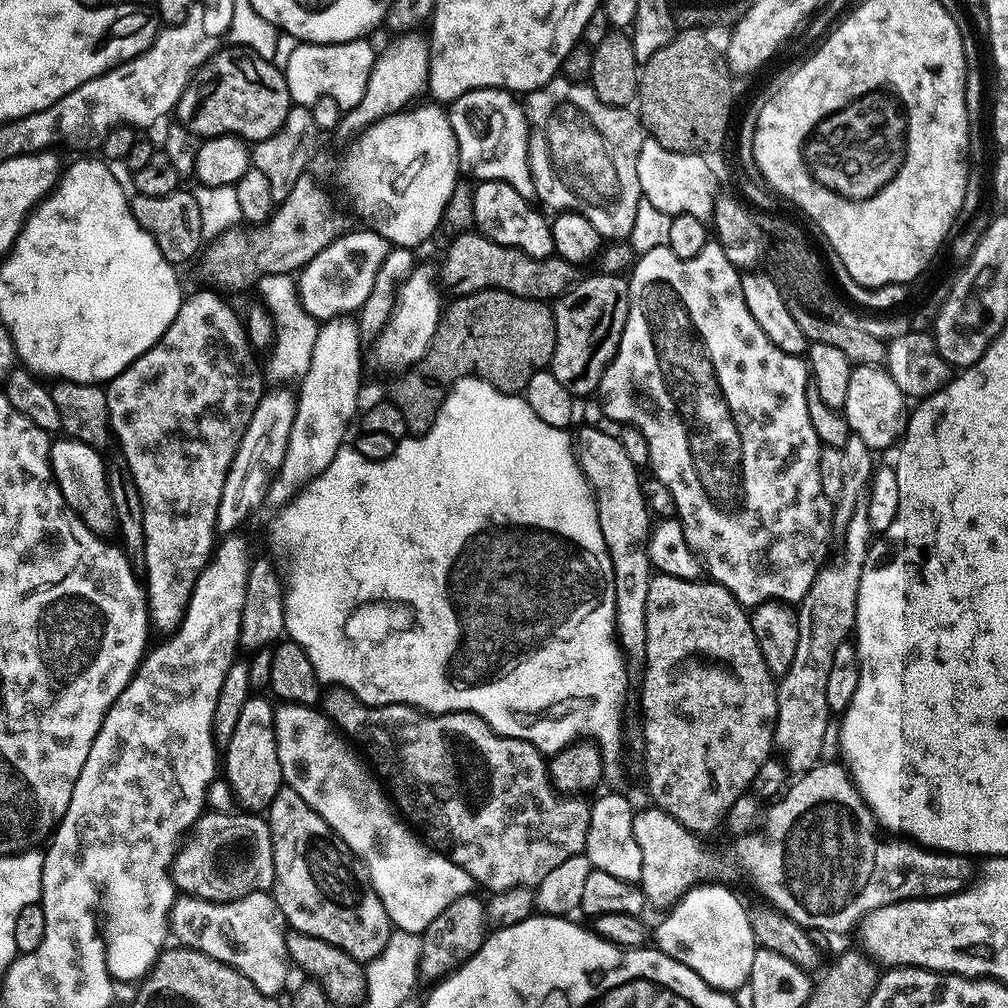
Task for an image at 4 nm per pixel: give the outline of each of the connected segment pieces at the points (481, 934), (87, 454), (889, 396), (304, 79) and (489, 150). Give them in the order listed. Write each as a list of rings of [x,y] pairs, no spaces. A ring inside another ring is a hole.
[[[469,894],[458,898],[446,910],[440,914],[422,933],[421,958],[419,966],[419,979],[439,982],[448,975],[455,972],[460,965],[467,960],[473,959],[476,953],[484,947],[486,935],[486,904],[483,899],[479,900],[476,894]]]
[[[56,438],[52,440],[52,477],[62,490],[62,498],[82,518],[88,529],[101,538],[108,538],[117,531],[114,501],[108,485],[106,461],[97,449],[86,446],[81,440]]]
[[[857,364],[850,374],[850,387],[842,411],[848,419],[851,435],[862,438],[862,442],[866,442],[870,449],[891,449],[906,430],[910,404],[904,392],[898,390],[898,382],[894,382],[887,367],[879,364]]]
[[[365,38],[341,44],[297,43],[297,48],[289,54],[288,61],[282,64],[293,105],[316,106],[325,96],[326,99],[333,100],[340,110],[356,108],[366,94],[366,82],[370,82],[370,70],[378,55],[370,41]]]
[[[475,88],[451,101],[448,117],[460,147],[460,166],[477,181],[497,180],[514,186],[522,198],[536,200],[536,187],[528,161],[528,113],[513,93],[505,88]],[[468,116],[484,116],[484,125],[475,128]]]

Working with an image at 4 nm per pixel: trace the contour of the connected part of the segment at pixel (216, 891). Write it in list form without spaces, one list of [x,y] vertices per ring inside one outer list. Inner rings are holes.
[[[211,810],[205,811],[199,816],[188,829],[186,835],[183,837],[182,843],[177,847],[175,856],[172,859],[170,871],[172,873],[172,882],[176,885],[177,889],[185,896],[200,896],[204,900],[218,901],[232,901],[240,897],[245,897],[246,894],[251,892],[268,892],[272,887],[272,883],[276,881],[274,878],[274,850],[272,849],[272,835],[268,829],[268,821],[263,815],[260,814],[240,814],[244,816],[235,816],[235,811],[229,812],[213,812]]]

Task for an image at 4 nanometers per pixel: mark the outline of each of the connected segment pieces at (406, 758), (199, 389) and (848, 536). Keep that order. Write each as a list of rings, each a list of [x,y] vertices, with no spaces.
[[[339,686],[329,687],[323,693],[322,711],[349,741],[359,745],[363,755],[370,761],[375,775],[386,785],[395,807],[423,833],[428,843],[438,846],[439,851],[451,858],[459,868],[466,870],[466,874],[470,874],[472,881],[479,887],[481,884],[482,887],[489,888],[487,890],[489,893],[495,894],[511,888],[535,889],[536,885],[542,882],[542,878],[546,878],[546,874],[550,874],[550,870],[555,870],[559,864],[566,862],[566,858],[574,858],[583,853],[586,834],[590,826],[589,801],[584,798],[558,798],[552,787],[551,780],[548,779],[548,765],[545,753],[539,752],[530,742],[519,740],[518,738],[510,738],[509,736],[499,736],[482,717],[476,716],[472,712],[441,712],[433,714],[431,712],[421,712],[419,708],[411,708],[408,704],[366,705],[353,692]]]
[[[204,290],[208,292],[196,292],[193,296],[185,295],[180,302],[180,309],[170,322],[166,334],[158,338],[158,342],[146,354],[142,354],[122,374],[118,374],[112,380],[107,381],[106,391],[108,394],[108,421],[112,423],[115,443],[120,443],[120,452],[123,463],[127,465],[134,486],[137,487],[141,496],[142,526],[145,528],[145,552],[146,552],[146,595],[148,598],[148,622],[153,629],[156,628],[163,634],[171,634],[180,627],[182,618],[188,609],[188,603],[192,597],[194,586],[202,574],[202,570],[212,559],[214,545],[218,540],[216,519],[218,518],[218,502],[222,502],[222,486],[226,486],[226,474],[234,462],[234,454],[242,442],[242,434],[250,426],[250,418],[254,418],[254,410],[258,410],[258,402],[263,398],[266,391],[266,376],[262,371],[262,364],[256,361],[257,353],[248,340],[246,324],[243,319],[236,317],[236,312],[223,300],[221,293],[216,290]]]
[[[856,507],[847,527],[842,530],[842,536],[844,553],[840,556],[841,561],[821,568],[816,581],[812,583],[803,600],[799,601],[796,614],[798,650],[794,653],[790,670],[786,670],[786,674],[778,680],[774,744],[779,751],[780,748],[784,751],[782,764],[792,774],[809,772],[822,760],[820,751],[824,748],[824,735],[828,732],[830,719],[826,682],[834,666],[836,647],[845,643],[856,627],[858,586],[862,578],[862,566],[866,562],[870,541],[874,536],[867,507]]]

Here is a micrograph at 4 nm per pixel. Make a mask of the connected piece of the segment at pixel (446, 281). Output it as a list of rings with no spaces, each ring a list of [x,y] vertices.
[[[475,230],[453,236],[447,242],[444,261],[438,267],[438,284],[445,293],[448,291],[456,296],[469,296],[496,288],[522,298],[552,302],[563,296],[578,279],[577,265],[566,262],[558,255],[547,256],[545,260],[530,258],[530,254],[502,246]]]

